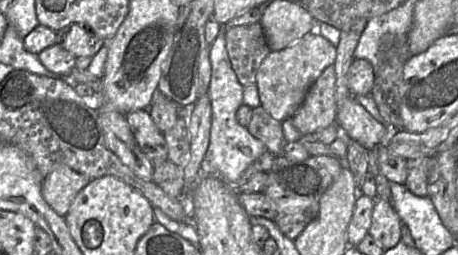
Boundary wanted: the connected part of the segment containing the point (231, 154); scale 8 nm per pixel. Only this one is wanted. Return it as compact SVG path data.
M222 30L209 47L209 56L211 78L207 94L212 108L212 119L209 145L203 161L203 175L216 177L223 183L235 184L246 168L267 148L236 119L237 110L243 104L244 86L232 68L226 49L225 31Z

